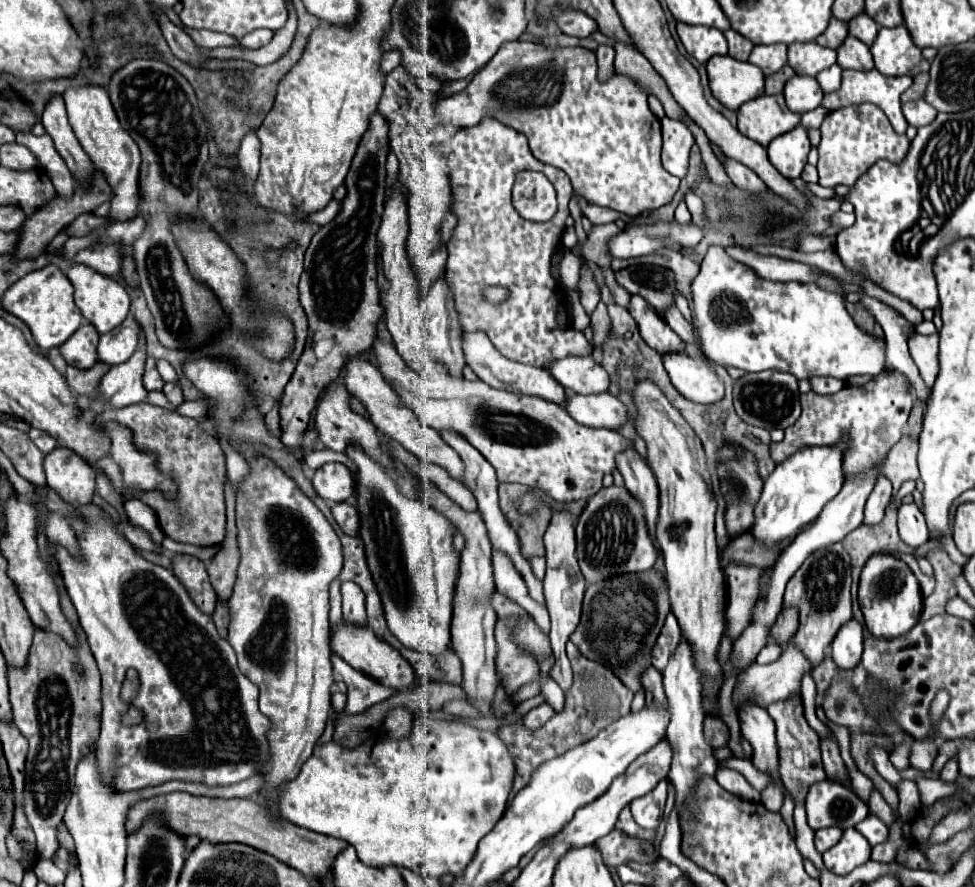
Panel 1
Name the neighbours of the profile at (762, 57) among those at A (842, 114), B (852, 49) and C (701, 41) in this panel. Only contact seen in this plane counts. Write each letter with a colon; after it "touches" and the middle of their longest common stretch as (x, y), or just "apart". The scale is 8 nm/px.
A: apart
B: apart
C: apart

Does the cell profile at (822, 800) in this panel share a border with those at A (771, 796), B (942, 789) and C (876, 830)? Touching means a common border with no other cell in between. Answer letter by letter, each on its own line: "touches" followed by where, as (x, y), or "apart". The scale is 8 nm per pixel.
A: apart
B: apart
C: touches (861, 820)

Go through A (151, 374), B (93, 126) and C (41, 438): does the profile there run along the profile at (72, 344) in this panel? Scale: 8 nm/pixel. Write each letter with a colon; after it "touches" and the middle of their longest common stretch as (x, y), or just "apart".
A: apart
B: apart
C: apart

